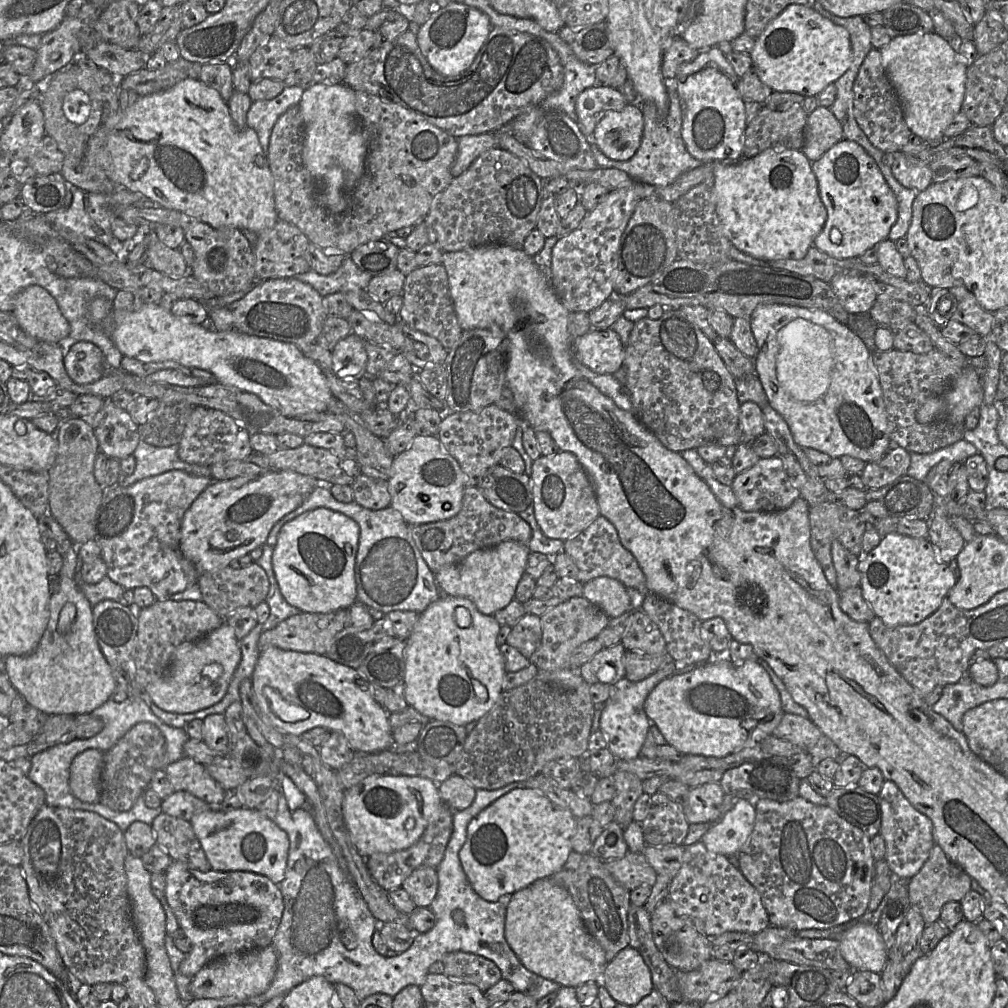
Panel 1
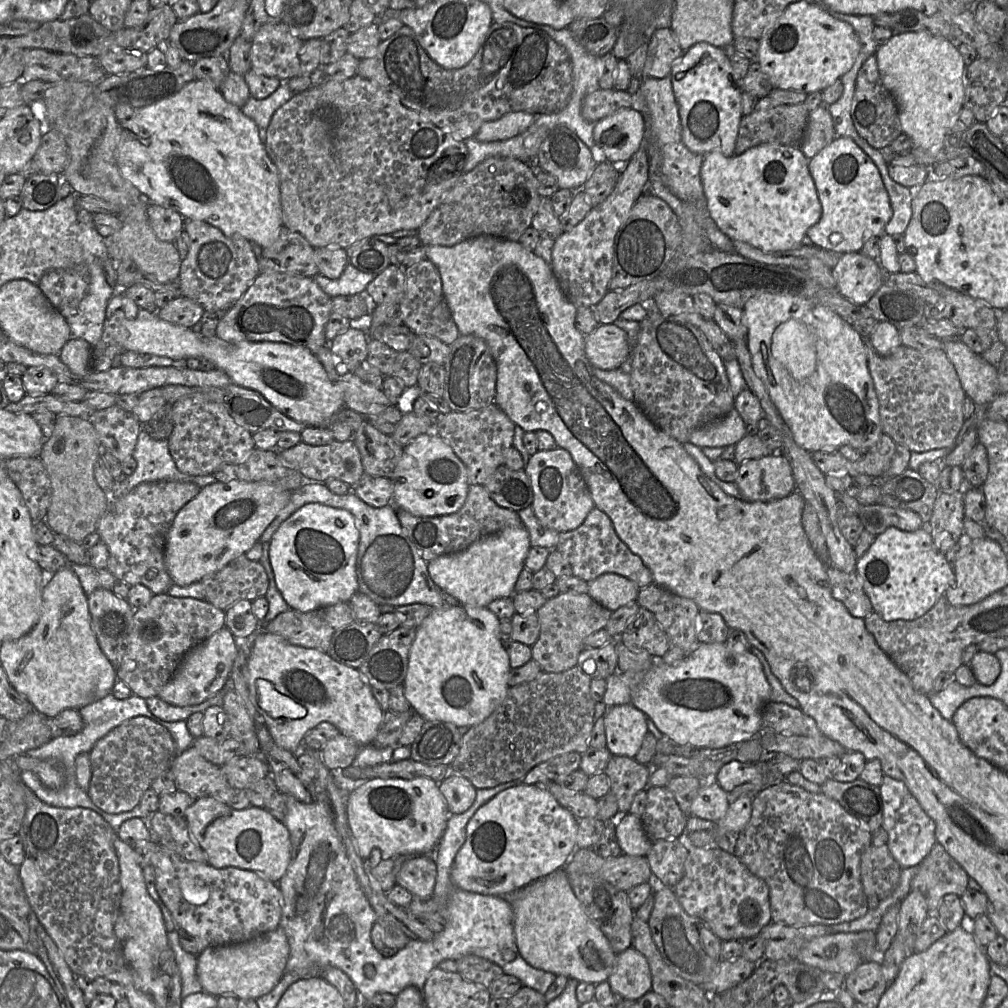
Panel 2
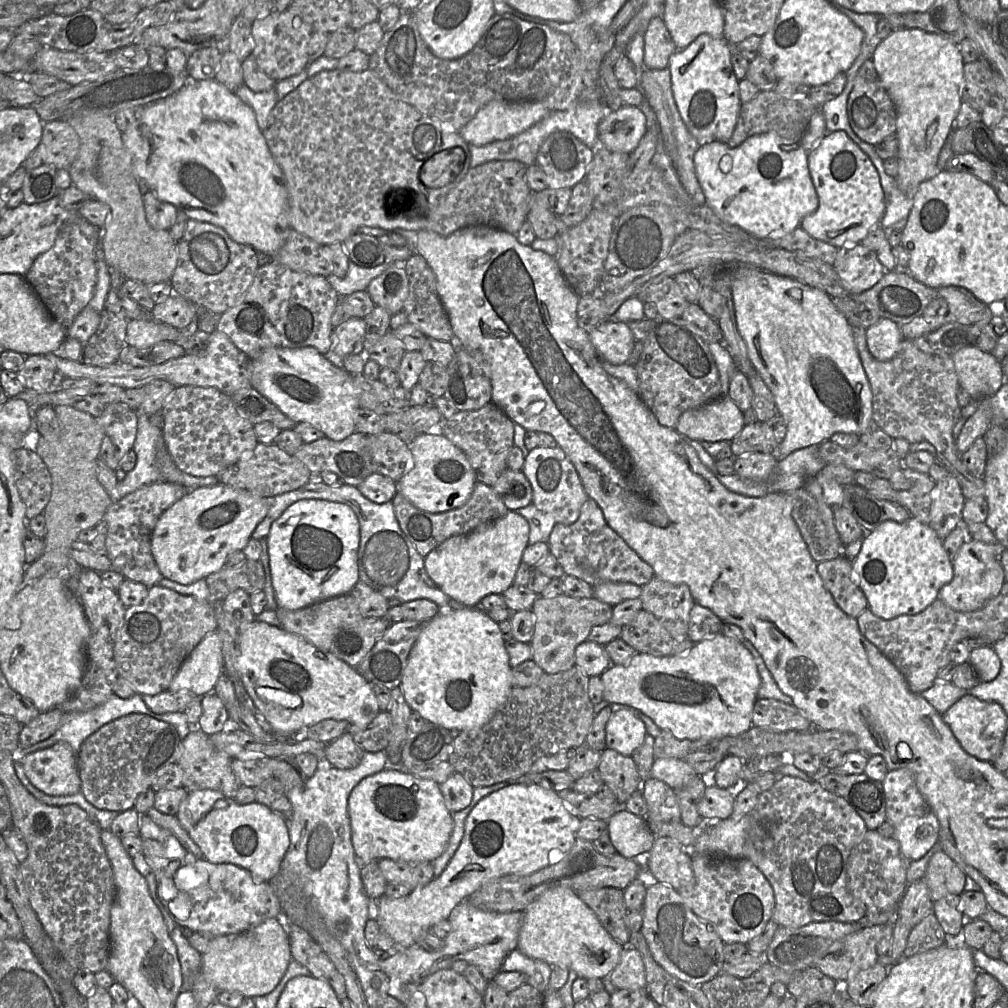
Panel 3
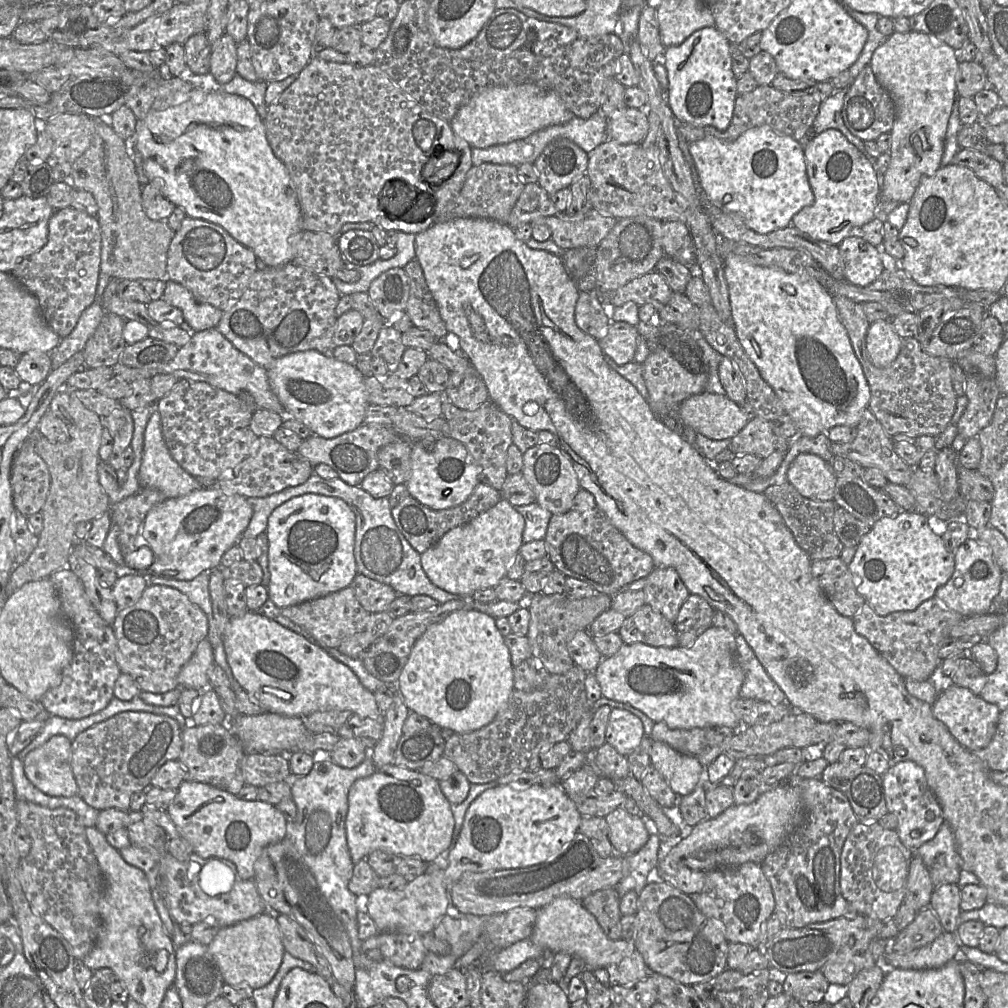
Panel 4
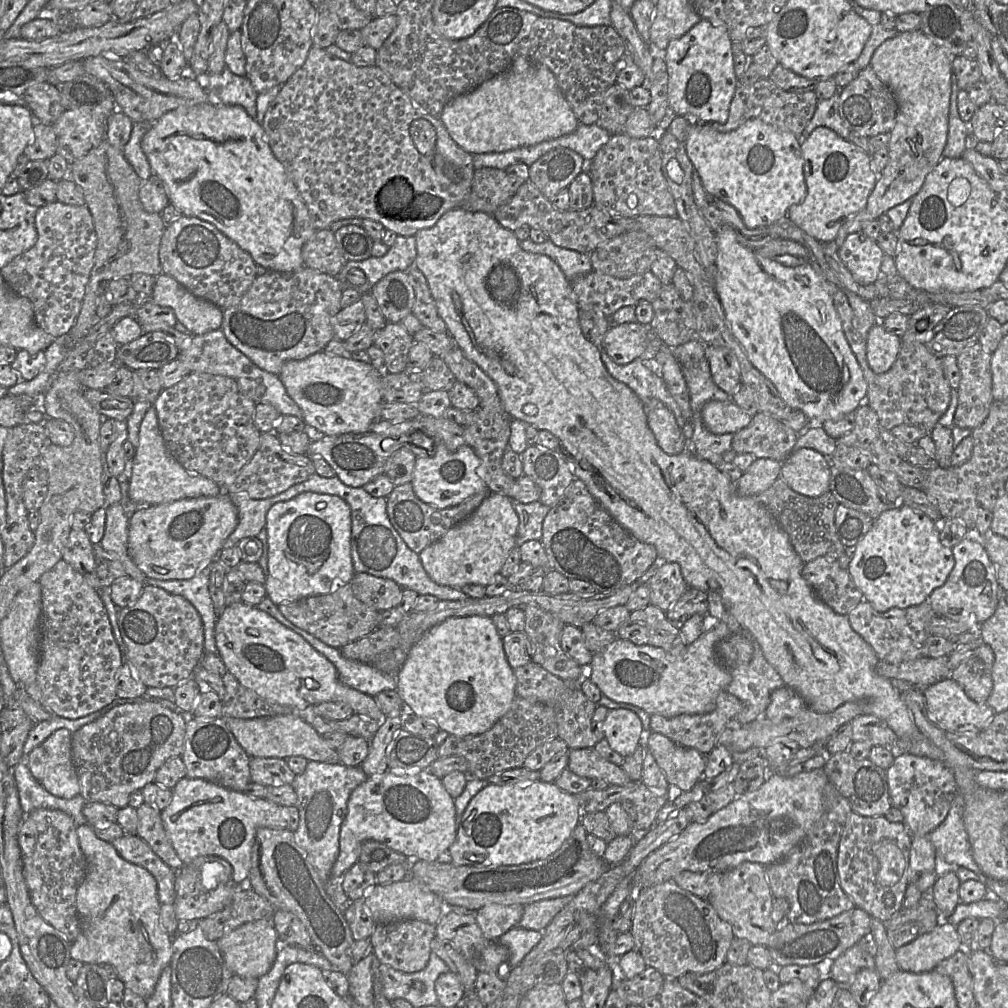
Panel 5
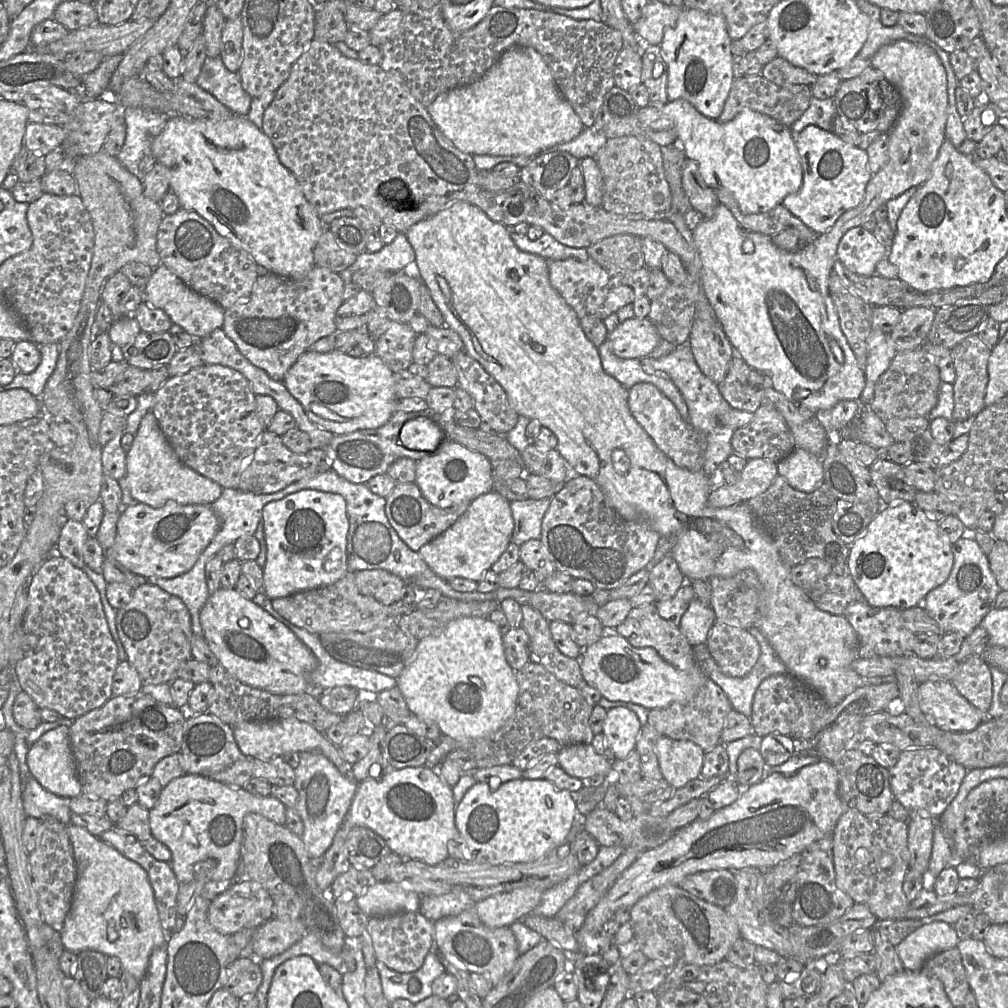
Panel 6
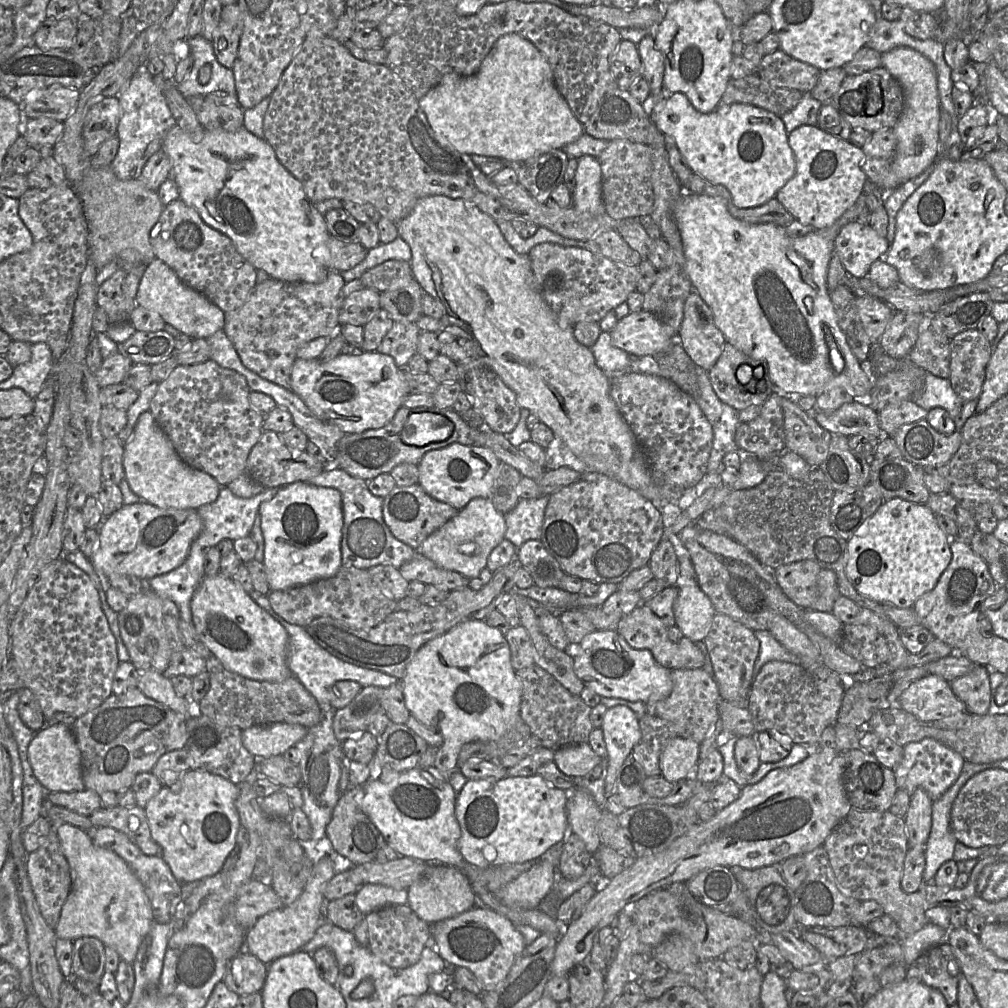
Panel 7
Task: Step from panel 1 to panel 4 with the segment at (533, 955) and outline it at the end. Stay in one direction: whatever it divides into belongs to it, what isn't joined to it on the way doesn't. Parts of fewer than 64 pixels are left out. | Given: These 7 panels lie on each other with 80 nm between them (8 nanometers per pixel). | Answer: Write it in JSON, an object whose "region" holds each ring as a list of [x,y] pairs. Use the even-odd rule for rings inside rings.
{"region":[[[567,897],[557,898],[537,910],[535,925],[529,938],[536,945],[554,954],[564,952],[582,959],[586,970],[590,971],[618,965],[632,949],[628,940],[608,938],[596,918],[584,908],[581,901]]]}

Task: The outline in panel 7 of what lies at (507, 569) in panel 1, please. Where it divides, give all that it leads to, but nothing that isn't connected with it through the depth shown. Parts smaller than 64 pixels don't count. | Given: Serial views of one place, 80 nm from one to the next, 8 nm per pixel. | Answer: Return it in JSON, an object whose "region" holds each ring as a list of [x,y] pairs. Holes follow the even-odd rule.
{"region":[[[476,497],[470,500],[464,508],[446,522],[443,526],[429,535],[420,545],[419,549],[415,549],[427,558],[431,559],[440,567],[459,572],[468,579],[477,577],[480,572],[486,568],[487,559],[491,551],[505,539],[506,523],[504,514],[496,510],[491,498]]]}

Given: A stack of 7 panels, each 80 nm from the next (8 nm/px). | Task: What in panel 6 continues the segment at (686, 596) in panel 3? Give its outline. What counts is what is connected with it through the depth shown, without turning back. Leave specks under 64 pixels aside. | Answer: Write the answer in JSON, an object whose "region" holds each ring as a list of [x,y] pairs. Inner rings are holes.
{"region":[[[668,553],[650,572],[649,582],[656,593],[656,601],[668,600],[675,596],[686,578],[671,553]]]}

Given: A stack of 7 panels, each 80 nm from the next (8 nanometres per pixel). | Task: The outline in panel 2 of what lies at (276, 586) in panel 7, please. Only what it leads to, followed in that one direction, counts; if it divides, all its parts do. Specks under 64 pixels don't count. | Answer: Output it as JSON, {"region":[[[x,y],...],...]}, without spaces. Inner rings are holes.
{"region":[[[308,503],[294,512],[273,534],[269,558],[276,585],[291,609],[301,612],[349,602],[358,591],[356,559],[359,547],[359,530],[354,516],[347,510],[320,503]]]}

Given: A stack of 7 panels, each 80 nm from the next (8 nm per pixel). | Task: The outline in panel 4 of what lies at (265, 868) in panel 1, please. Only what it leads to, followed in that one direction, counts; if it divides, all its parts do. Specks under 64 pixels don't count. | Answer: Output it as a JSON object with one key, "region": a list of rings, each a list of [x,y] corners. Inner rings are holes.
{"region":[[[182,781],[166,812],[196,855],[217,859],[208,861],[216,864],[233,863],[235,873],[243,880],[254,880],[255,861],[266,846],[287,837],[287,821],[276,806],[259,800],[245,801],[206,783]]]}

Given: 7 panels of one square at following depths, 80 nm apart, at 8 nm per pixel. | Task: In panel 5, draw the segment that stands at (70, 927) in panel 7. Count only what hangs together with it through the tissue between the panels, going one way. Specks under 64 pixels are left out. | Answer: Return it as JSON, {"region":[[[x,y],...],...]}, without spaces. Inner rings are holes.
{"region":[[[78,825],[76,832],[86,861],[86,873],[76,893],[76,909],[81,930],[71,943],[71,958],[82,963],[113,965],[124,986],[147,1000],[153,994],[162,971],[170,965],[173,954],[173,937],[162,928],[160,922],[156,881],[145,868],[126,861],[111,843],[99,839],[91,825]]]}

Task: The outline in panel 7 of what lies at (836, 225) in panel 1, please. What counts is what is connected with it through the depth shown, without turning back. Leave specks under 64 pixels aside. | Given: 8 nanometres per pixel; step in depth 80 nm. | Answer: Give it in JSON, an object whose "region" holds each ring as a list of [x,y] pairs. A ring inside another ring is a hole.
{"region":[[[803,125],[788,134],[795,159],[794,176],[777,192],[775,199],[800,223],[823,230],[831,227],[864,191],[868,180],[863,171],[865,155],[848,140],[830,135],[818,127]]]}

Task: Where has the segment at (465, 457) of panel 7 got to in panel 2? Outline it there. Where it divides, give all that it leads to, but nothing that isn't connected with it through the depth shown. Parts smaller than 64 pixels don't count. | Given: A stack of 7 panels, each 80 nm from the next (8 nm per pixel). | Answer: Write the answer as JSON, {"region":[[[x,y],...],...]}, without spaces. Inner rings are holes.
{"region":[[[420,434],[404,447],[392,478],[393,499],[396,509],[403,509],[415,516],[433,517],[457,512],[465,503],[469,491],[467,470],[452,448],[438,435]]]}

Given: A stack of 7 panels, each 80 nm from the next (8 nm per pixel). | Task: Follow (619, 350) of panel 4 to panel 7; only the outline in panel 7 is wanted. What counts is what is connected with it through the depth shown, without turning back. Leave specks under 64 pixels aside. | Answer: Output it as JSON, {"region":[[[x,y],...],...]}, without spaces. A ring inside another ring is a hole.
{"region":[[[644,310],[619,320],[610,336],[615,347],[638,358],[664,354],[673,344],[660,321]]]}

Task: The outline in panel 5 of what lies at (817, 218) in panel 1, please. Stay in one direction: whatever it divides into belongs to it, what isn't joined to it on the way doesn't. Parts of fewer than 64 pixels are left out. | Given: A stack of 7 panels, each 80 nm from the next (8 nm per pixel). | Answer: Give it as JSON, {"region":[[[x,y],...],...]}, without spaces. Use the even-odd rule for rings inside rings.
{"region":[[[758,119],[749,120],[738,129],[727,133],[713,129],[710,124],[702,124],[693,126],[684,145],[704,189],[732,206],[749,229],[773,224],[787,216],[789,208],[803,202],[806,197],[803,156],[796,137],[790,132]]]}

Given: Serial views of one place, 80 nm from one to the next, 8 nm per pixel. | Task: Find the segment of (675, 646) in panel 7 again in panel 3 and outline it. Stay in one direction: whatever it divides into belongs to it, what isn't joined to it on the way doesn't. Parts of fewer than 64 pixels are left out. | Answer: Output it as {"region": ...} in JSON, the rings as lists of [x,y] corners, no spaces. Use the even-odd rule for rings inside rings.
{"region":[[[643,608],[631,622],[622,627],[620,638],[637,652],[653,656],[670,655],[674,642],[674,639],[660,621],[652,613]]]}

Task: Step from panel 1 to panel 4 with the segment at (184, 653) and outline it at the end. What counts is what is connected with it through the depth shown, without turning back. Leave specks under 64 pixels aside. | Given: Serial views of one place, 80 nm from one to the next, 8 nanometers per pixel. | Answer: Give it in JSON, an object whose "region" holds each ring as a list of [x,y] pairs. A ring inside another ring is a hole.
{"region":[[[208,639],[202,640],[190,660],[178,675],[178,687],[200,690],[209,682],[208,669],[215,663],[212,646]]]}

